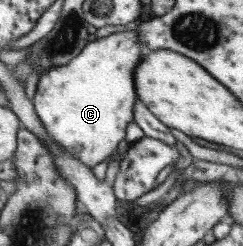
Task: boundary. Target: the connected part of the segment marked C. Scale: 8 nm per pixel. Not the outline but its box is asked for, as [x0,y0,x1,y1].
[33,30,145,169]

